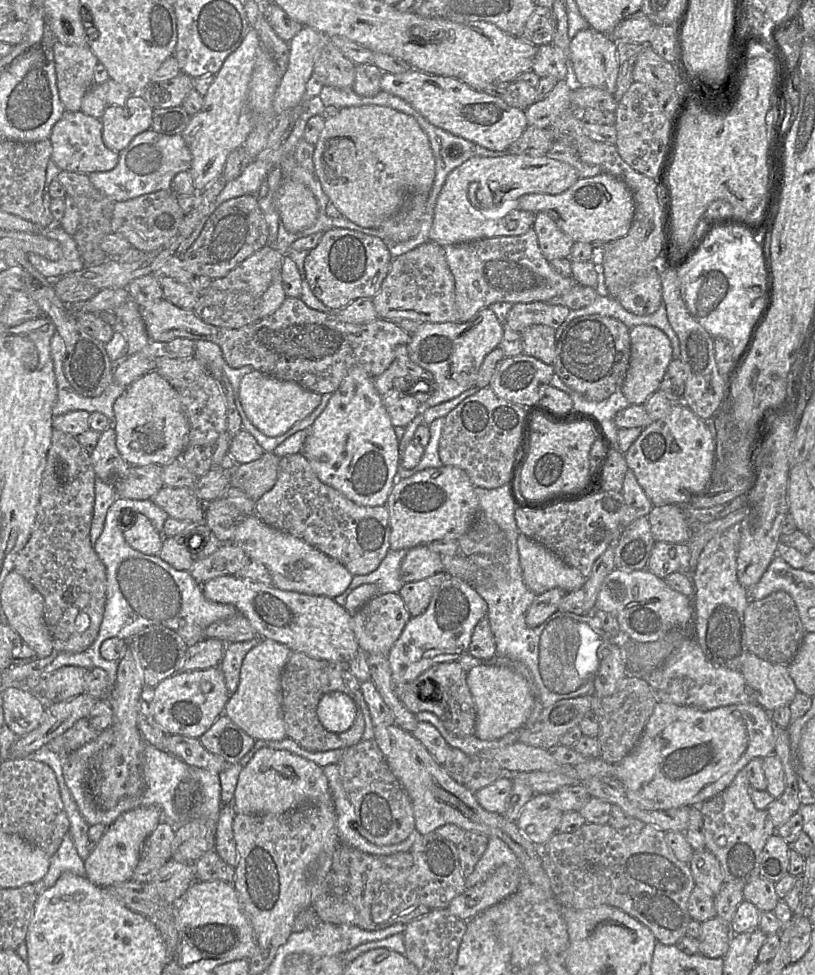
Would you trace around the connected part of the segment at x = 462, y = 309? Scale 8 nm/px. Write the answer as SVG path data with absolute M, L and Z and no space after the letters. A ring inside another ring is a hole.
M533 228L519 236L484 238L443 247L454 277L457 322L468 322L483 308L496 302L547 302L567 293L576 283L552 269L543 256Z

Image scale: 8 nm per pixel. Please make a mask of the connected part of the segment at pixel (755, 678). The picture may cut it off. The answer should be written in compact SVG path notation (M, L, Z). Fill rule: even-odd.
M748 652L740 672L754 691L754 700L767 711L789 705L798 692L788 666Z

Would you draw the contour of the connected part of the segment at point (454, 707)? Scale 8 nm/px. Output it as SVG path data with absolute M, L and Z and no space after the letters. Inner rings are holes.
M458 662L436 664L414 681L406 683L399 699L413 714L426 711L436 715L444 727L456 737L475 736L476 708L466 682L467 674Z

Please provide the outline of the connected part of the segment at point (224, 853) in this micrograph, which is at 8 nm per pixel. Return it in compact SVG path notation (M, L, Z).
M222 803L216 826L215 843L215 851L218 856L233 868L237 865L237 850L233 833L234 816L232 805Z

